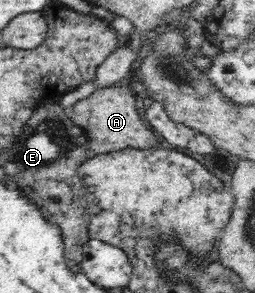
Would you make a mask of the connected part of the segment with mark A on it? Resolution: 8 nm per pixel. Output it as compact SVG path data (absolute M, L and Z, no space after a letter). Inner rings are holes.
M125 83L112 85L96 90L90 96L75 102L69 109L72 122L85 132L86 147L92 152L102 154L124 148L146 148L146 146L156 146L158 143L158 134L153 129L148 130L130 92L130 87Z

